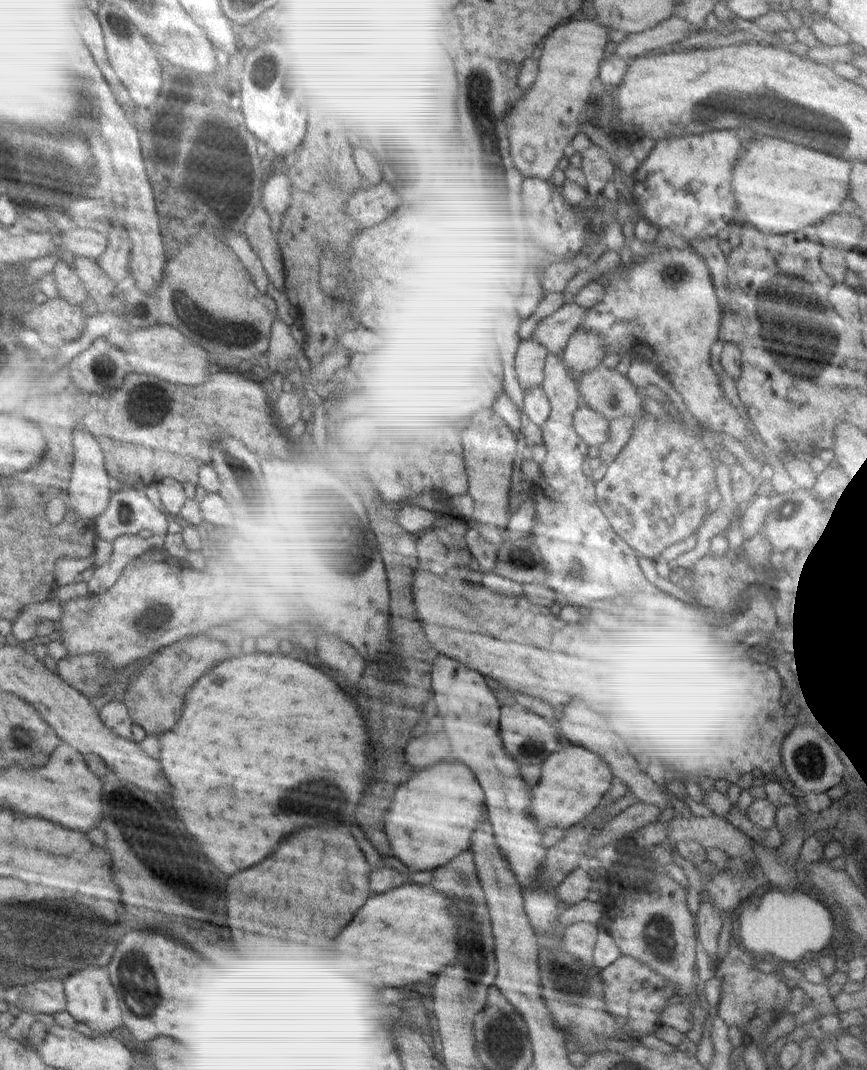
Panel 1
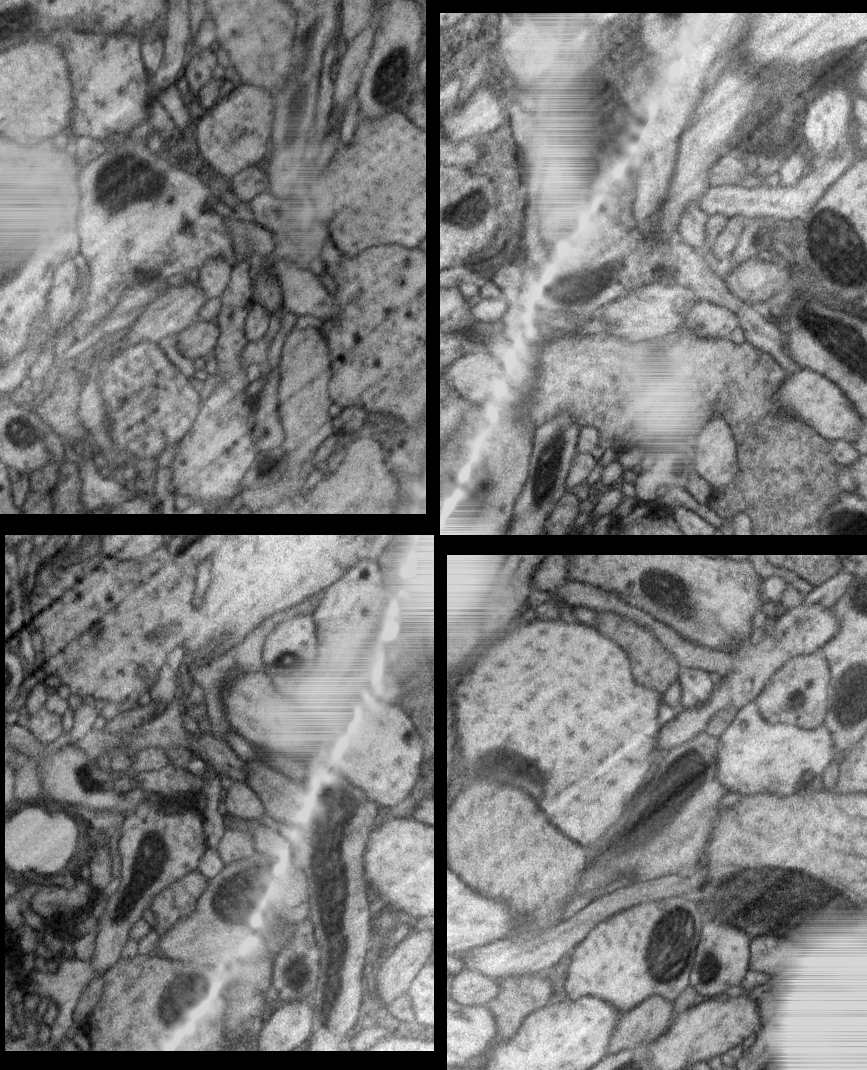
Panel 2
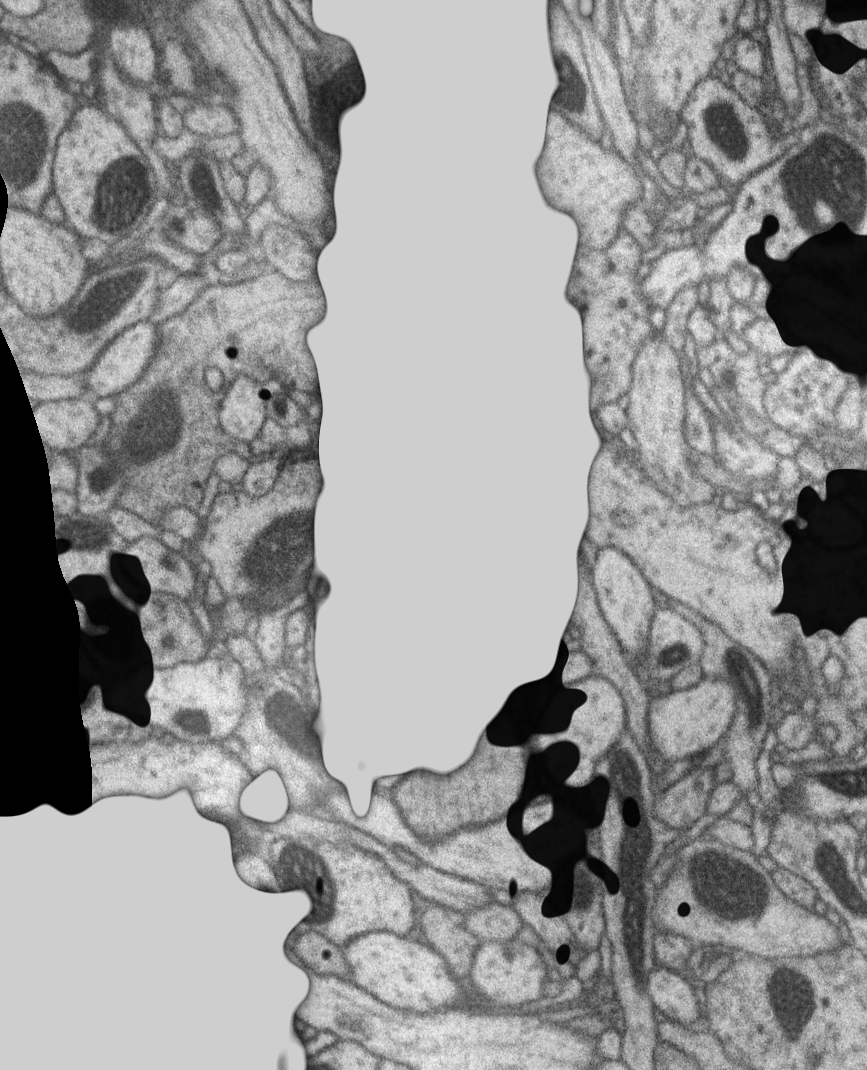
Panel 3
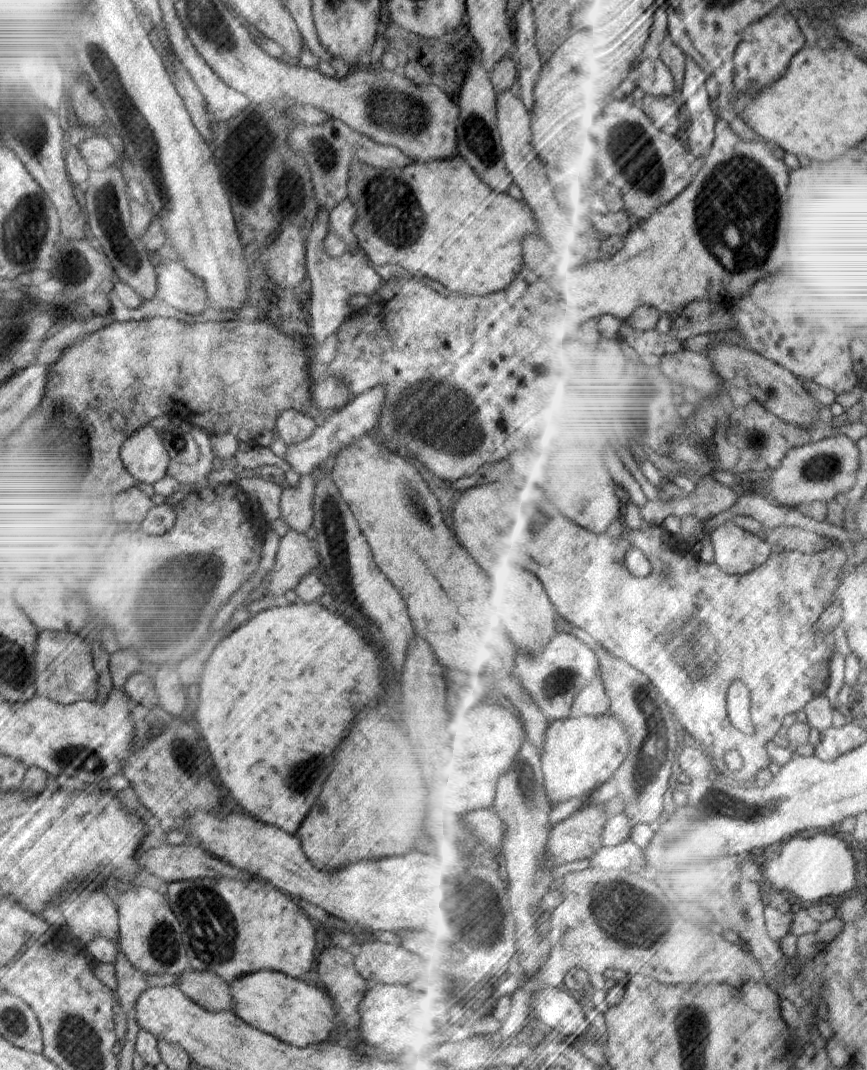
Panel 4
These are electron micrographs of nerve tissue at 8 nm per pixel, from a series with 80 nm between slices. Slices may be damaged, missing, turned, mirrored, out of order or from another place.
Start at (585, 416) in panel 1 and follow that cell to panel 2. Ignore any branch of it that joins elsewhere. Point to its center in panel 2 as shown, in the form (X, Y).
(198, 341)

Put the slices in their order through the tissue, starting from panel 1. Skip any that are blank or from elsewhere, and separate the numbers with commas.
1, 2, 3, 4

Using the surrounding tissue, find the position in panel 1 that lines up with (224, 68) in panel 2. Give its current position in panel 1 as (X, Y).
(570, 159)

